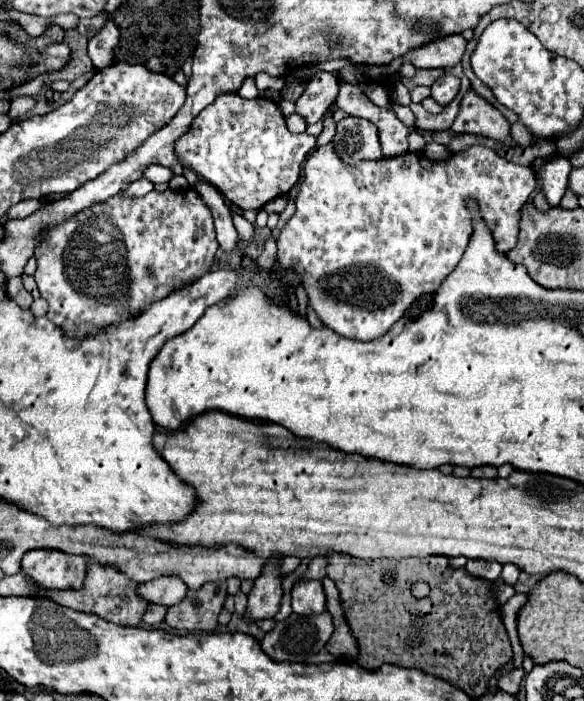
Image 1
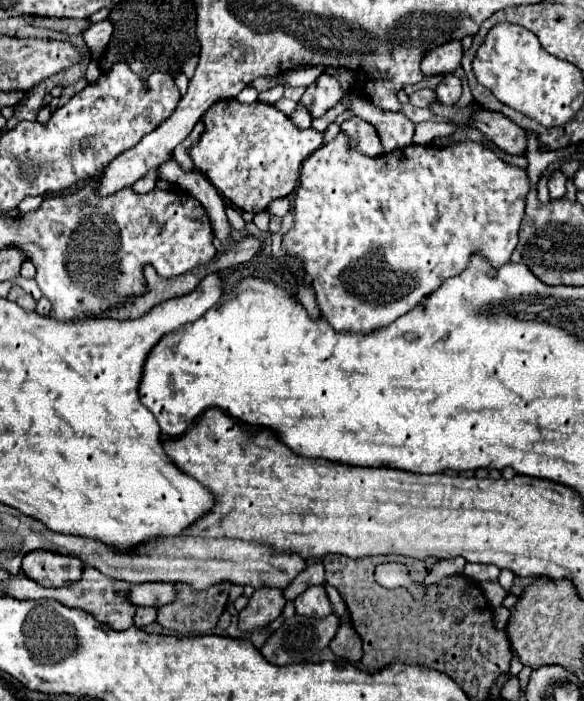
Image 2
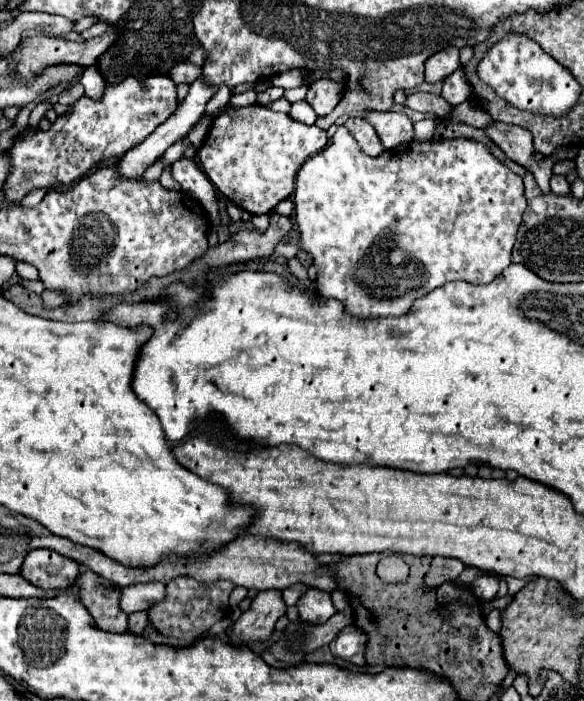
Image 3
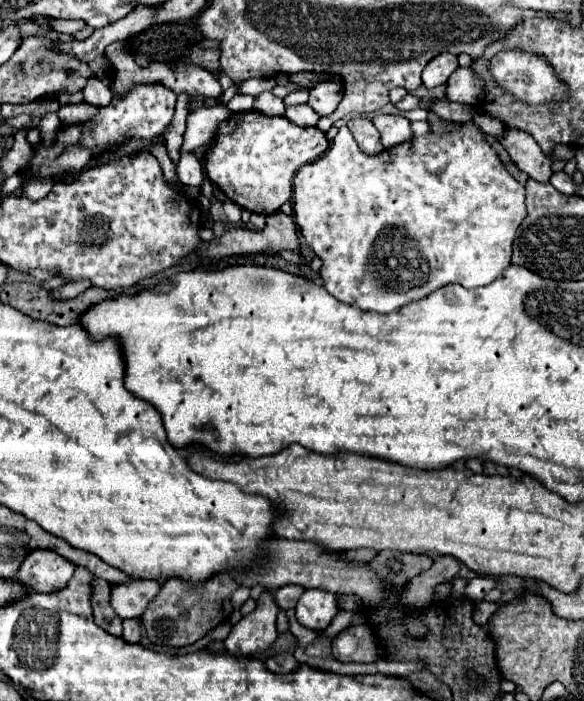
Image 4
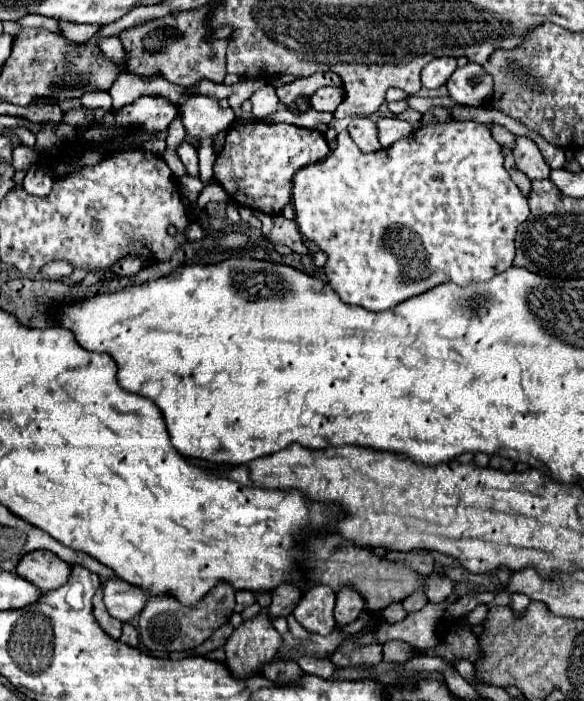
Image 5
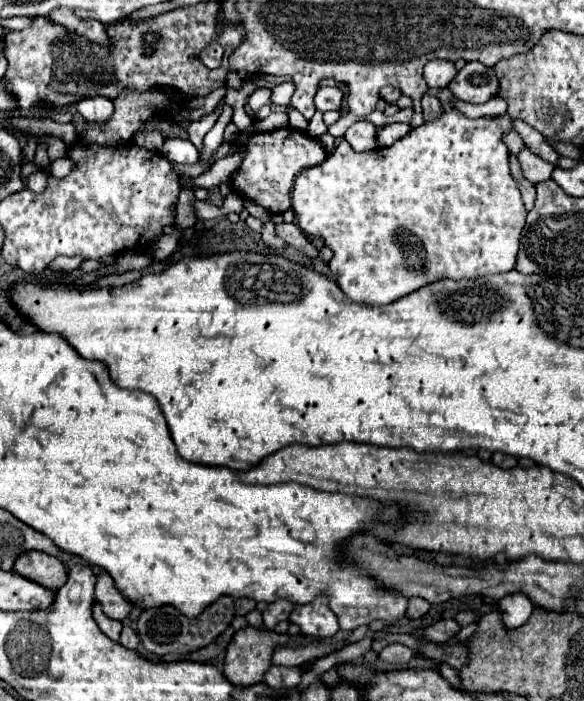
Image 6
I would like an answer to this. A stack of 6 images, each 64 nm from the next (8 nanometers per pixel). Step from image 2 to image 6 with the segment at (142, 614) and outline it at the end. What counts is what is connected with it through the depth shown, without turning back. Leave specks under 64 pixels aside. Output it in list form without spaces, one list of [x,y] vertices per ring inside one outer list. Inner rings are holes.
[[[124,626],[122,636],[120,636],[118,642],[120,642],[122,646],[130,648],[130,650],[136,650],[136,646],[138,646],[138,636],[136,636],[136,632],[134,632],[130,626]]]

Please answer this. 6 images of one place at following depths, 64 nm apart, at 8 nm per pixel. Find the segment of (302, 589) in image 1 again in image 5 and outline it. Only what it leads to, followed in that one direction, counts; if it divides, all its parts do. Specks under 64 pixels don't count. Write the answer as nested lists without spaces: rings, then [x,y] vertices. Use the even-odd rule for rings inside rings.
[[[316,586],[302,594],[298,606],[294,608],[296,620],[314,634],[330,634],[334,630],[334,606],[336,594],[328,586]]]

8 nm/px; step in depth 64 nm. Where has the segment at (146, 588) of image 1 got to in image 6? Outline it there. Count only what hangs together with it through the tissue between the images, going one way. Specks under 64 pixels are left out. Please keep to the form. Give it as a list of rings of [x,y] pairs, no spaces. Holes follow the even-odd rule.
[[[106,572],[98,574],[96,580],[96,600],[102,604],[102,610],[106,616],[114,618],[114,620],[126,620],[130,616],[130,612],[136,608],[116,586],[112,576],[108,576]]]

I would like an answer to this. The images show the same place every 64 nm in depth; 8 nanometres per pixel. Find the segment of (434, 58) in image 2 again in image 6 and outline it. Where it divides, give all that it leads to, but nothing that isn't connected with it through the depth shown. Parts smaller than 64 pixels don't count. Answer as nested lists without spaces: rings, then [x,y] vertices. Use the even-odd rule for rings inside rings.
[[[432,60],[424,66],[424,80],[428,88],[446,88],[456,76],[456,66],[450,60]]]

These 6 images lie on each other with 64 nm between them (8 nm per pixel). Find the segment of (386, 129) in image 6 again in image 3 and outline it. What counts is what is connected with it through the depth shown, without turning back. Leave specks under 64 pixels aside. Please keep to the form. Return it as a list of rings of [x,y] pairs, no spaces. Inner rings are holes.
[[[366,110],[364,118],[376,128],[384,150],[392,150],[396,146],[412,142],[414,130],[412,130],[412,122],[406,114]]]

